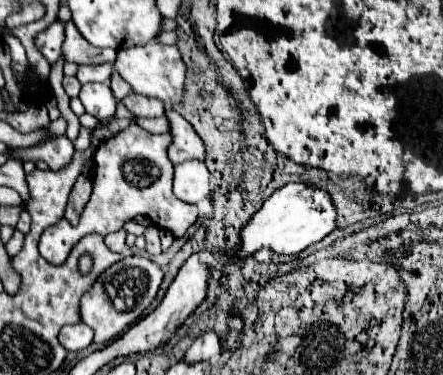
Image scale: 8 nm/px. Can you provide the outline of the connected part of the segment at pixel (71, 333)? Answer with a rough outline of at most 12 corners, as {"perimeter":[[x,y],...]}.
{"perimeter":[[84,322],[64,326],[60,344],[78,352],[92,344],[92,328]]}

